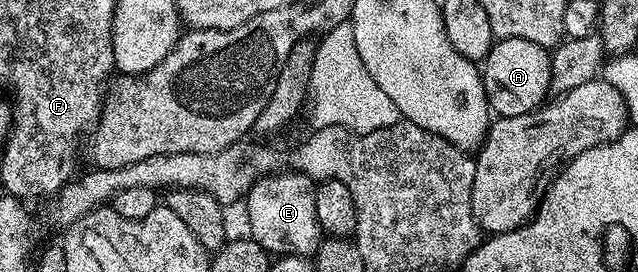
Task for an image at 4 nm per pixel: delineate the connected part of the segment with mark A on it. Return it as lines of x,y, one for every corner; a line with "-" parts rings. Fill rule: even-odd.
500,38
482,59
481,73
487,103
500,118
521,116
539,109
551,94
551,60
548,47
533,44
533,40

